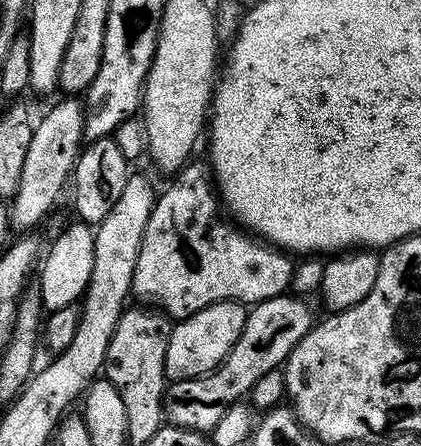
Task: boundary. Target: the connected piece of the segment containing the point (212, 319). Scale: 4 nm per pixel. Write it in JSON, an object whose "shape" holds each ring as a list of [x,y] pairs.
{"shape":[[[211,303],[206,309],[179,320],[168,332],[164,373],[169,380],[199,379],[216,370],[244,328],[248,316],[243,303]]]}

